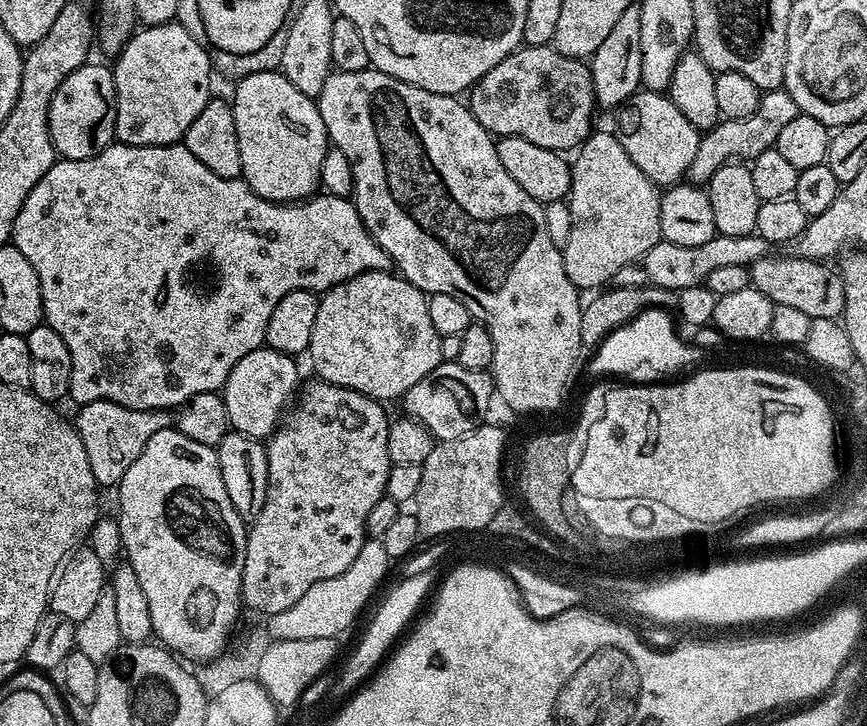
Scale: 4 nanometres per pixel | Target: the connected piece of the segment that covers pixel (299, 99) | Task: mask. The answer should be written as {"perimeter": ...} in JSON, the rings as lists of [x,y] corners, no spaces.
{"perimeter":[[[259,72],[250,74],[235,85],[236,97],[231,97],[234,126],[238,130],[238,150],[242,158],[240,176],[254,194],[275,204],[290,204],[308,199],[320,188],[322,158],[326,158],[330,141],[328,131],[322,122],[320,105],[302,90],[297,90],[284,73]]]}

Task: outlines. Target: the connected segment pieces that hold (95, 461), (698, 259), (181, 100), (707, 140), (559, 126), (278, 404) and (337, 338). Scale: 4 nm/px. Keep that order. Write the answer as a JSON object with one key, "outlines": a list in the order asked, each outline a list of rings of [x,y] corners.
{"outlines":[[[[99,400],[79,405],[75,409],[74,423],[76,432],[82,438],[82,446],[86,446],[86,459],[90,462],[90,471],[94,473],[97,485],[101,489],[119,485],[120,480],[130,470],[134,458],[142,454],[142,446],[150,442],[158,430],[173,427],[174,416],[171,411],[159,408],[153,412],[146,410],[130,410],[118,402]]],[[[717,234],[710,242],[702,242],[702,246],[678,246],[674,242],[661,239],[642,258],[634,258],[630,266],[622,266],[614,281],[615,287],[626,286],[658,286],[662,290],[670,290],[679,294],[690,286],[698,286],[707,281],[713,270],[722,266],[751,266],[756,260],[769,255],[770,245],[761,236],[721,236]]],[[[180,22],[149,24],[133,32],[126,46],[115,57],[112,77],[116,87],[116,140],[134,146],[162,146],[183,141],[190,122],[202,114],[202,106],[213,99],[212,57],[203,43],[199,44]]],[[[776,88],[773,92],[765,92],[758,102],[758,110],[750,114],[750,118],[721,119],[709,132],[701,135],[698,151],[694,154],[694,162],[690,162],[687,179],[697,186],[707,185],[718,170],[729,161],[751,162],[766,150],[776,147],[778,134],[782,134],[782,126],[794,122],[794,118],[801,115],[800,107],[790,98],[790,94],[783,88]]],[[[546,44],[521,46],[502,58],[494,70],[490,70],[477,84],[472,85],[466,103],[474,118],[478,118],[481,126],[491,132],[493,137],[521,136],[526,138],[526,142],[534,142],[534,146],[546,146],[561,154],[567,153],[567,148],[579,149],[592,135],[592,115],[598,112],[591,67],[584,60],[573,60]]],[[[267,346],[250,350],[246,358],[238,358],[222,389],[228,423],[233,433],[246,436],[253,442],[264,442],[280,427],[286,409],[293,403],[302,384],[300,368],[296,363],[293,357]]],[[[391,271],[386,272],[363,272],[338,286],[328,289],[327,292],[320,296],[320,305],[318,306],[318,318],[314,318],[314,334],[310,334],[307,355],[312,356],[312,364],[316,367],[315,375],[328,384],[334,386],[346,386],[350,390],[358,390],[358,394],[366,394],[370,398],[381,402],[389,402],[395,398],[402,398],[414,386],[414,382],[422,382],[430,370],[437,368],[442,363],[440,356],[441,336],[434,330],[430,323],[430,306],[428,305],[428,296],[418,286],[414,286],[408,280],[399,274],[393,274]]]]}

